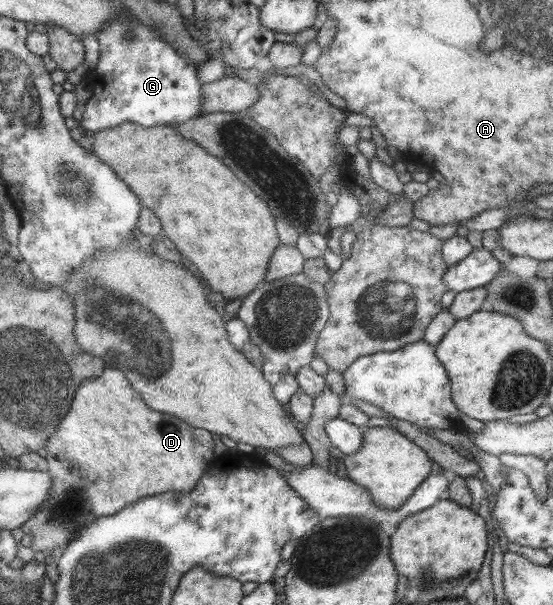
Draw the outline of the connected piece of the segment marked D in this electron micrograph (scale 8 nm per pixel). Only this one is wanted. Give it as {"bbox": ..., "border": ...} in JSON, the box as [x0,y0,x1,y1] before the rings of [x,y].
{"bbox":[20,366,214,556],"border":[[[108,366],[103,369],[102,373],[100,373],[94,381],[82,381],[82,383],[80,383],[80,387],[78,387],[78,391],[76,391],[76,397],[74,397],[74,401],[72,401],[70,411],[64,415],[64,419],[61,419],[54,433],[50,435],[44,449],[46,450],[46,456],[43,458],[47,463],[46,473],[49,476],[51,487],[50,490],[48,490],[48,496],[44,498],[44,502],[38,506],[38,510],[34,510],[34,514],[20,525],[20,531],[22,531],[23,535],[30,535],[30,539],[32,539],[32,541],[30,541],[30,550],[32,550],[34,554],[39,551],[44,554],[44,556],[60,554],[63,548],[73,539],[74,533],[78,533],[80,529],[84,529],[84,525],[90,525],[92,521],[96,521],[96,517],[114,515],[114,513],[120,511],[124,505],[136,503],[138,499],[148,497],[148,495],[166,492],[188,493],[192,487],[196,486],[198,479],[203,475],[206,467],[208,467],[209,461],[214,458],[212,453],[214,443],[212,441],[212,435],[208,431],[204,429],[194,429],[194,427],[190,427],[190,425],[186,425],[186,423],[178,421],[178,419],[172,415],[150,411],[150,409],[140,401],[140,397],[136,395],[135,389],[132,388],[127,377],[123,374],[123,369]]]}

